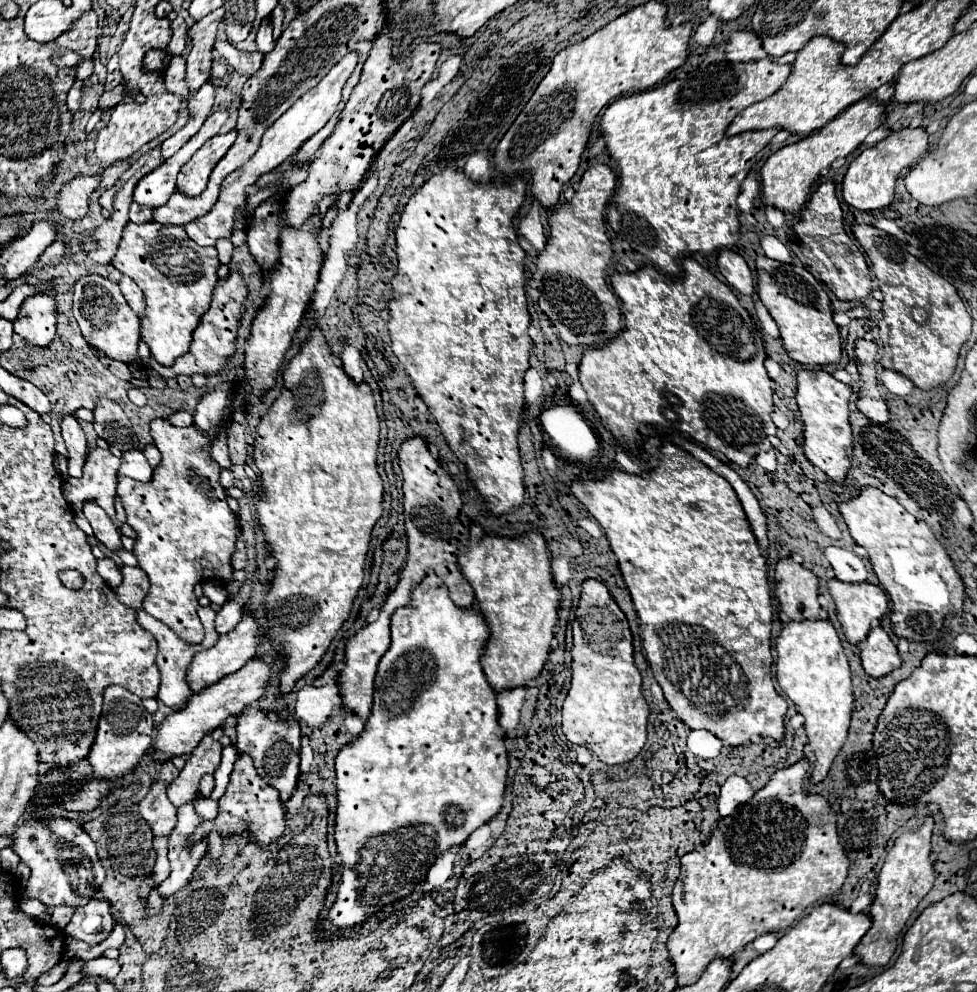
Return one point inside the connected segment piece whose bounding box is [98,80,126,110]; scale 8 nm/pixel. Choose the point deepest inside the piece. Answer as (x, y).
(110, 98)

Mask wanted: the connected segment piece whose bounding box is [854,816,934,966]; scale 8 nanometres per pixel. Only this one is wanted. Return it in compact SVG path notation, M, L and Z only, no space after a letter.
M926 816L918 828L900 834L886 854L886 860L878 874L876 898L868 910L872 926L866 932L866 936L860 940L858 948L854 948L854 954L866 966L886 966L890 962L896 950L896 940L898 940L900 930L904 928L912 910L918 906L918 902L926 896L926 892L934 884L934 868L930 862L932 824L934 824L932 818Z

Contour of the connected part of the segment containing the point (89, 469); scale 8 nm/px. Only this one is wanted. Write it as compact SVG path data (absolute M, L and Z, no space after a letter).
M90 448L86 454L84 474L82 478L75 479L64 476L64 496L74 512L80 512L82 502L90 500L96 502L100 508L106 510L112 522L114 512L114 496L116 496L116 472L118 472L120 460L110 450L102 448Z

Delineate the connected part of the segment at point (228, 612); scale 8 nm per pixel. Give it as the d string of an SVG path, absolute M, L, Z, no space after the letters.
M234 598L224 602L216 612L216 632L218 634L230 632L240 622L240 616L242 616L242 606Z

